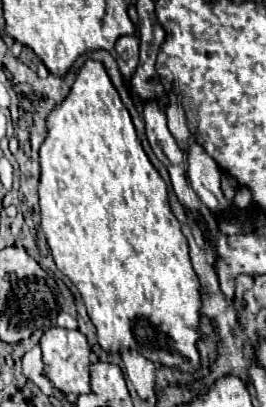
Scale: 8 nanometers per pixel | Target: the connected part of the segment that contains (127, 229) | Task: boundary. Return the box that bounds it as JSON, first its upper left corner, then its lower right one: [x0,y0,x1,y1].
[38,60,202,372]

